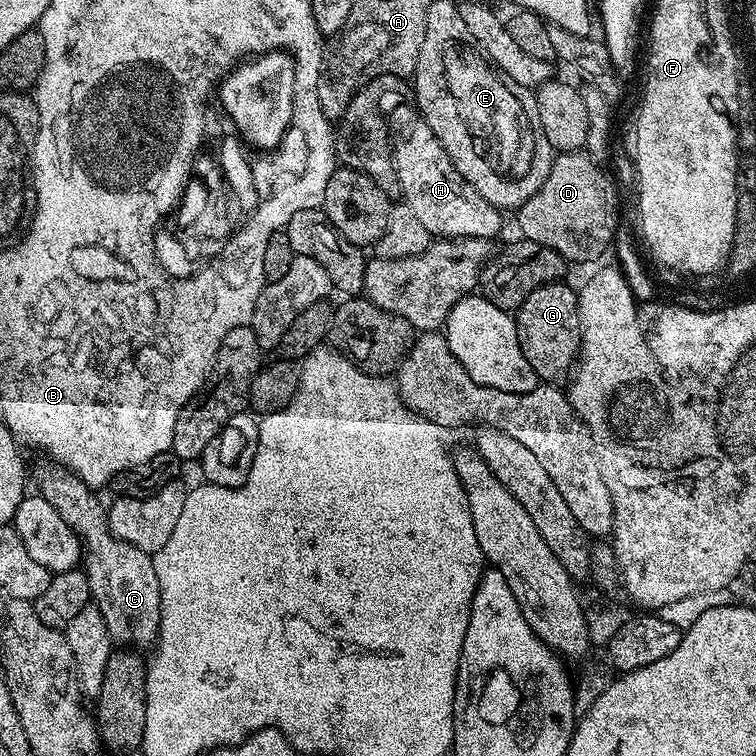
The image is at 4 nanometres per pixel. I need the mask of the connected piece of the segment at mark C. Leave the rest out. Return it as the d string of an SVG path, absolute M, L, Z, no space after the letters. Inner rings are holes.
M51 466L52 468L44 468L40 472L40 488L38 488L39 495L46 498L46 502L50 502L50 506L54 506L54 510L58 510L58 514L62 514L62 518L65 519L66 524L76 531L77 536L80 538L82 545L82 571L85 576L88 577L88 590L91 599L94 601L94 607L102 614L102 618L106 622L106 630L110 634L113 645L116 646L128 646L124 644L133 644L136 648L148 648L151 649L155 645L160 634L160 587L158 586L158 574L154 574L154 562L152 556L149 553L138 550L138 546L130 546L126 542L117 540L112 535L110 526L108 525L108 510L105 501L100 501L95 491L89 488L86 482L82 482L77 476L72 475L67 468L63 466Z

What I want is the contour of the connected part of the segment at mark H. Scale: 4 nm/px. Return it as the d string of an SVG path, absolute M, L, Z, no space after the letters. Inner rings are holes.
M411 103L408 104L398 105L392 112L392 120L390 116L390 128L394 133L392 161L398 174L403 203L410 206L412 213L422 221L422 226L426 226L426 230L432 233L433 237L450 240L478 238L491 241L492 236L496 236L500 232L501 209L486 202L486 198L482 198L482 194L478 194L478 190L474 190L474 186L470 186L466 182L466 178L462 178L462 174L458 174L454 162L450 162L450 158L446 154L442 142L438 142L434 130L430 130L430 126L419 111Z

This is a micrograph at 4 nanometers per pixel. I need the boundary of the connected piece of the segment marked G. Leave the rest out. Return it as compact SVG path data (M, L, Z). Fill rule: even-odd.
M564 283L538 286L538 290L529 294L526 302L522 302L522 306L514 313L518 346L522 346L524 360L530 362L531 369L540 382L553 386L559 385L559 380L569 379L578 359L580 346L580 297L575 287L571 288Z

